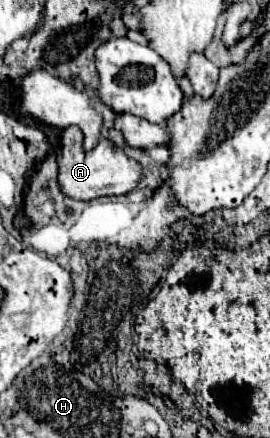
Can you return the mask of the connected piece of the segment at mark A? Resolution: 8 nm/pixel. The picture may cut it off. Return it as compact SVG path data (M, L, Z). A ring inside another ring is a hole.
M69 126L61 134L61 150L59 150L59 184L61 190L75 200L93 200L99 196L117 196L131 192L143 172L137 160L129 158L121 148L117 148L111 140L101 138L99 144L91 150L83 150L83 132L75 126Z

